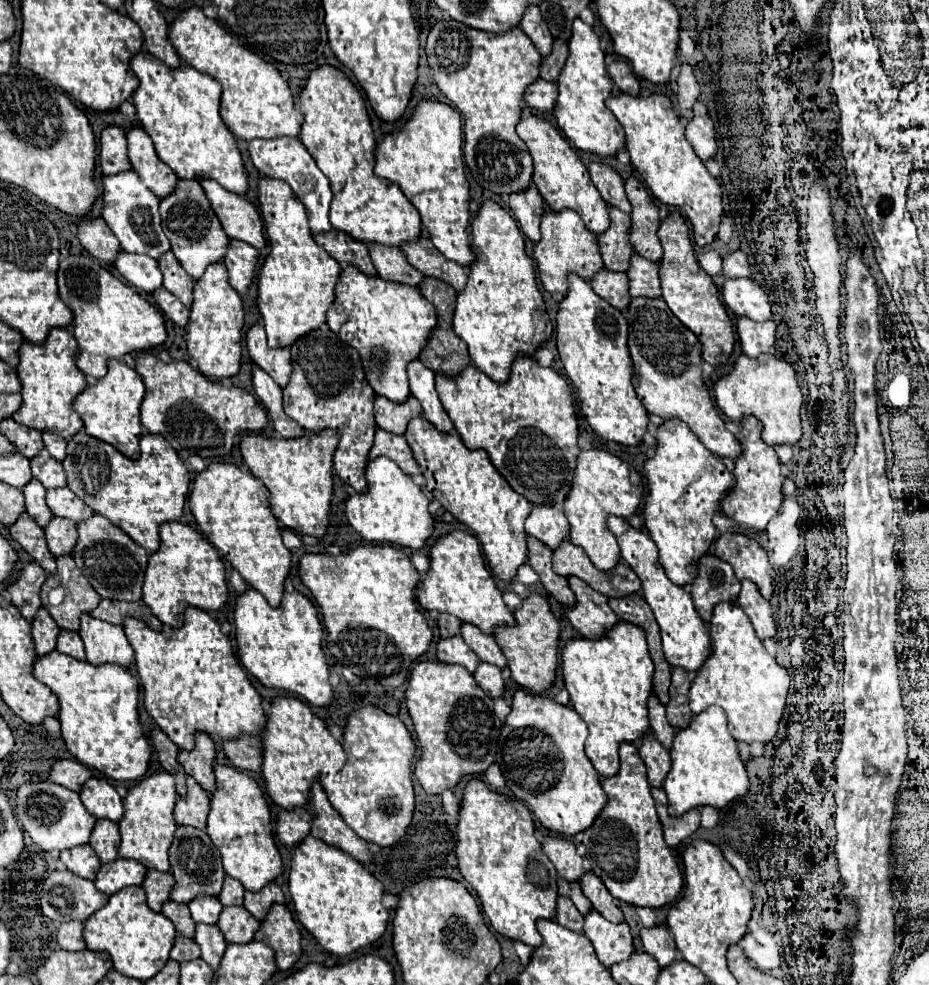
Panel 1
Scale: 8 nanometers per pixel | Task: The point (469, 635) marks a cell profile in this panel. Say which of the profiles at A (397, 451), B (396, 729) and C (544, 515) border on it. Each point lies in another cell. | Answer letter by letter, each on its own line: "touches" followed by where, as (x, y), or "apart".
A: apart
B: apart
C: apart

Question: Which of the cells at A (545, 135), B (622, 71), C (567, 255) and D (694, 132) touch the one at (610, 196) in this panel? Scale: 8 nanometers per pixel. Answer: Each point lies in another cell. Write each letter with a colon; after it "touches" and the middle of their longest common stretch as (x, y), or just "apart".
A: touches (596, 187)
B: apart
C: apart
D: apart

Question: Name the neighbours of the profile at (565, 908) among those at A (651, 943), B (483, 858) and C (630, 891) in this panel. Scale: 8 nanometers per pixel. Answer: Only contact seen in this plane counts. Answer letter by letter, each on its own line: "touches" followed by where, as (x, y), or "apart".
A: apart
B: touches (555, 907)
C: apart

